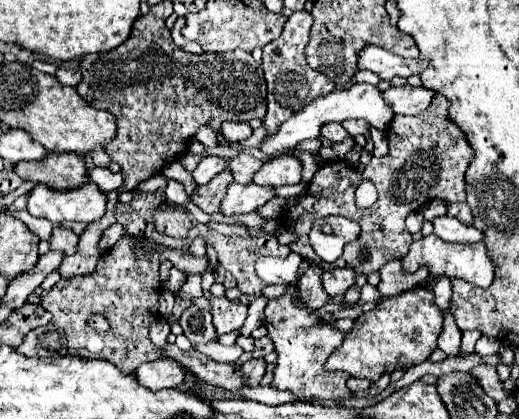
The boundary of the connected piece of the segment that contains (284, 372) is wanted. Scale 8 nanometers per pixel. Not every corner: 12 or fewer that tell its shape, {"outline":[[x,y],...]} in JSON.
{"outline":[[290,292],[264,326],[278,354],[274,388],[298,400],[346,400],[348,372],[326,372],[346,338]]}

